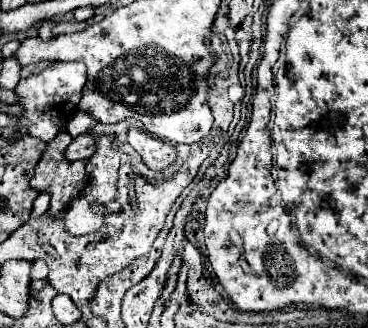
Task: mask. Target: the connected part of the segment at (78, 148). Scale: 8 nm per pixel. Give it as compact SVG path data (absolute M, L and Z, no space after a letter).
M85 133L85 135L79 135L71 141L71 145L65 149L65 157L69 161L77 161L77 159L89 159L95 151L95 139Z

